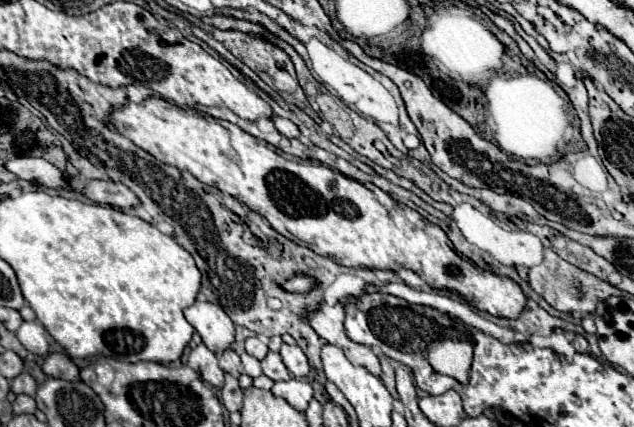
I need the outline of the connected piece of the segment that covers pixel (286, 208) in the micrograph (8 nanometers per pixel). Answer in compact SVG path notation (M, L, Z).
M148 97L142 103L126 103L122 109L114 111L112 123L118 133L134 141L138 147L142 147L156 159L174 165L178 169L186 169L198 181L214 185L220 191L240 199L252 211L260 213L278 233L308 247L318 245L318 255L332 257L340 265L364 267L364 269L368 267L392 269L392 271L398 267L406 267L418 273L430 287L456 291L458 295L466 297L468 305L480 311L488 311L490 315L496 317L514 319L526 307L526 295L518 283L514 283L510 277L500 277L492 271L478 269L474 263L470 263L470 259L460 257L448 245L448 237L438 225L428 223L418 211L392 201L389 194L382 190L376 189L374 192L366 185L358 183L356 179L350 179L319 161L316 163L282 153L280 149L242 129L228 131L218 121L204 117L204 113L196 109L180 109L178 105L172 105L156 97Z

